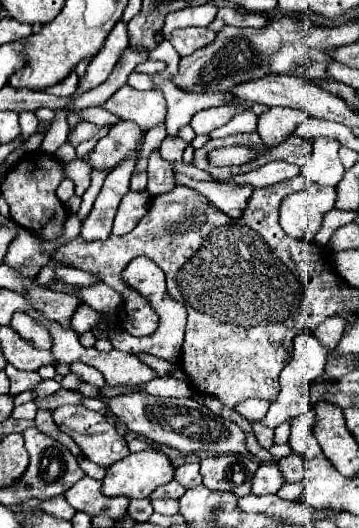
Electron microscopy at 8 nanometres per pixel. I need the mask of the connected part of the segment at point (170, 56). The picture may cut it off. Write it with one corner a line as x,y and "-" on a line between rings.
164,40
156,50
152,50
152,52
148,54
148,58
150,58
150,60
162,60
162,62
168,64
168,68
166,68
162,74
152,76
152,78
156,78
156,80
164,80
164,76
172,76
172,72
176,72
176,68
178,68
178,60
180,60
178,52
174,50
174,46
172,46
168,40

